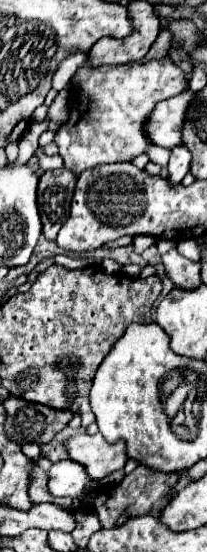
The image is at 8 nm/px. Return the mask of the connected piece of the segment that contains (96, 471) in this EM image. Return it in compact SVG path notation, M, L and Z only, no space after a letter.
M78 432L62 442L70 460L80 462L92 480L102 480L104 476L122 470L126 464L126 444L108 444L100 432L88 434Z

